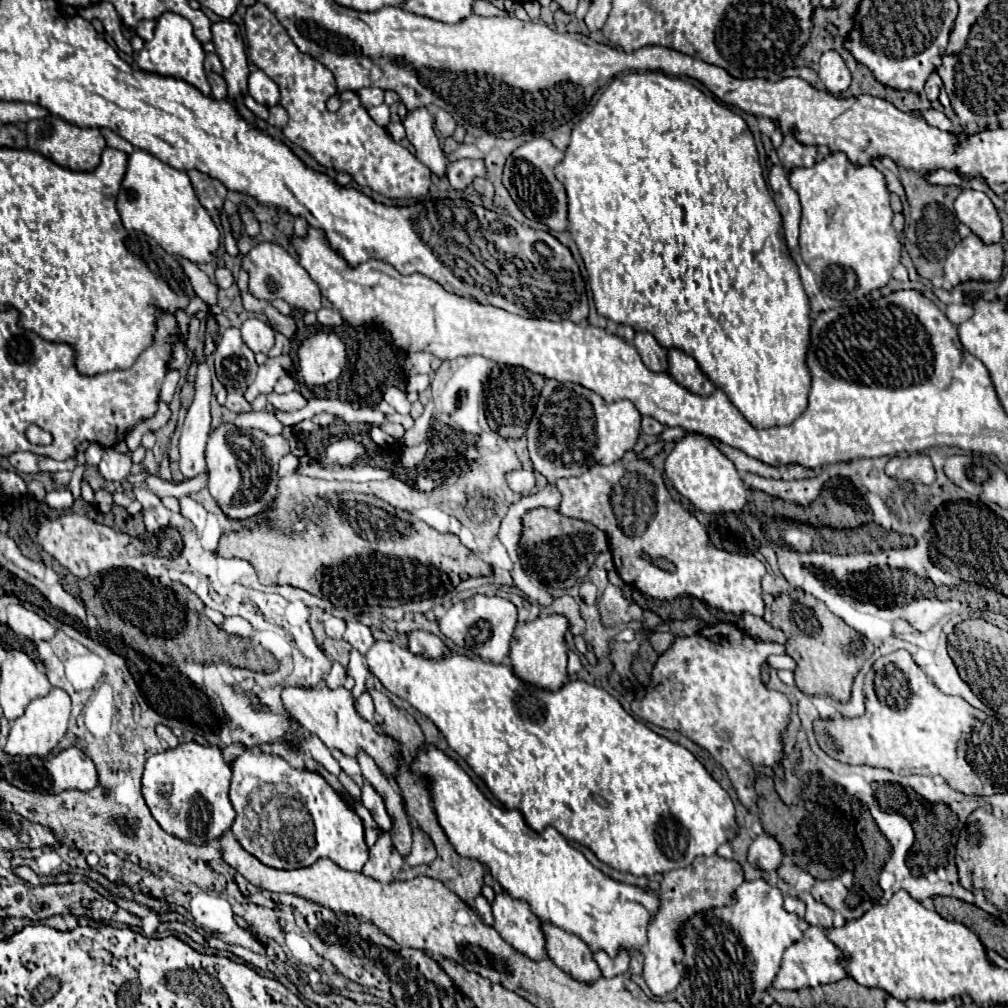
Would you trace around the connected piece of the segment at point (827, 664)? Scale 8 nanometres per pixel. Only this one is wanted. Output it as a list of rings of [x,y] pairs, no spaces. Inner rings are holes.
[[[790,588],[790,592],[780,592],[774,598],[770,624],[786,634],[784,648],[796,662],[794,680],[802,692],[830,694],[842,702],[850,698],[854,676],[866,660],[866,644],[860,632],[850,628],[842,618],[832,614],[822,600],[802,588]]]

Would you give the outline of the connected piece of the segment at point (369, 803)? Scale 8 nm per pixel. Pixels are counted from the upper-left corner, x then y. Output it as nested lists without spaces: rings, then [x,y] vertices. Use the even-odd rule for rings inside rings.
[[[364,782],[364,784],[362,784],[362,804],[370,810],[372,818],[376,820],[376,824],[378,824],[384,832],[388,832],[388,830],[392,828],[392,820],[390,820],[390,816],[388,816],[388,812],[386,812],[384,800],[382,800],[382,796],[376,792],[376,788],[374,788],[370,782]]]

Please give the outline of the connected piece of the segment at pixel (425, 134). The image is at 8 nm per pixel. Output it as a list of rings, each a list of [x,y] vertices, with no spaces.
[[[414,108],[402,120],[406,128],[406,138],[416,148],[416,156],[438,176],[446,174],[446,158],[440,148],[440,142],[434,134],[434,118],[428,108]]]

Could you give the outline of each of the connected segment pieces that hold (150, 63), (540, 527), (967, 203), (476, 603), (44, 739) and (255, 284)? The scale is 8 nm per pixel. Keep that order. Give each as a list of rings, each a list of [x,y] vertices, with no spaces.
[[[164,12],[158,20],[156,20],[156,28],[154,28],[154,38],[144,42],[144,48],[138,52],[136,56],[136,64],[146,70],[146,72],[156,72],[162,76],[174,76],[180,78],[192,86],[196,86],[202,94],[210,96],[210,84],[206,80],[206,72],[204,72],[204,48],[202,44],[196,40],[194,36],[194,28],[192,24],[176,14],[176,12]]]
[[[534,508],[524,514],[524,566],[534,570],[538,580],[542,580],[546,586],[562,588],[562,578],[570,586],[574,584],[574,576],[576,580],[582,580],[588,574],[588,568],[594,564],[596,554],[606,550],[606,546],[606,534],[590,522],[564,516],[554,508]]]
[[[966,188],[954,202],[956,218],[970,226],[974,234],[978,234],[984,242],[992,244],[1002,238],[1002,222],[992,204],[992,200],[978,190]]]
[[[474,594],[468,600],[462,600],[458,604],[454,604],[440,620],[440,630],[452,638],[458,646],[466,648],[468,652],[472,652],[474,656],[480,656],[488,662],[504,662],[510,654],[510,640],[512,640],[512,632],[514,626],[518,622],[518,610],[516,606],[500,596],[482,596],[482,594]]]
[[[52,688],[46,696],[34,698],[26,706],[24,714],[12,722],[4,750],[12,756],[46,756],[52,748],[56,748],[60,738],[66,734],[68,718],[70,718],[70,696],[62,688]]]
[[[258,242],[252,246],[248,254],[242,256],[242,268],[250,274],[250,292],[262,300],[286,300],[292,308],[300,308],[306,312],[318,312],[320,304],[320,288],[312,282],[308,272],[292,258],[280,244],[276,242]]]

